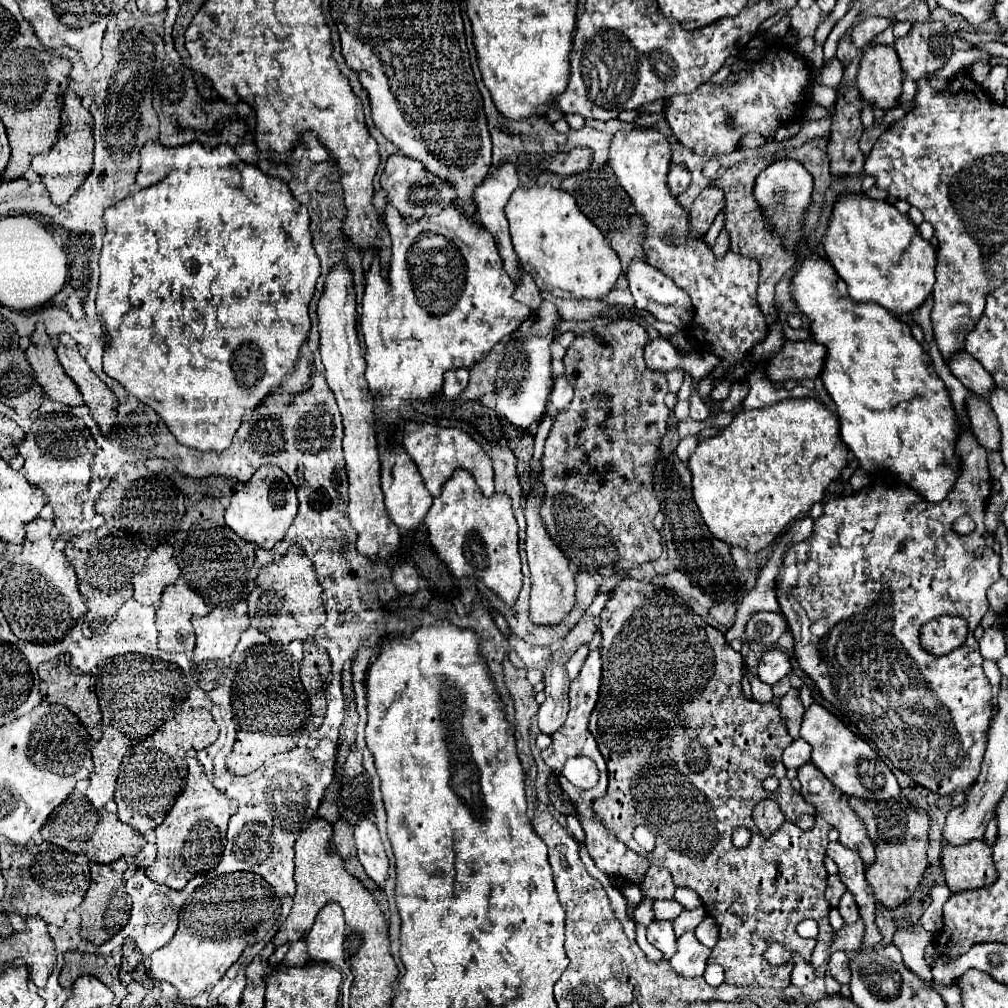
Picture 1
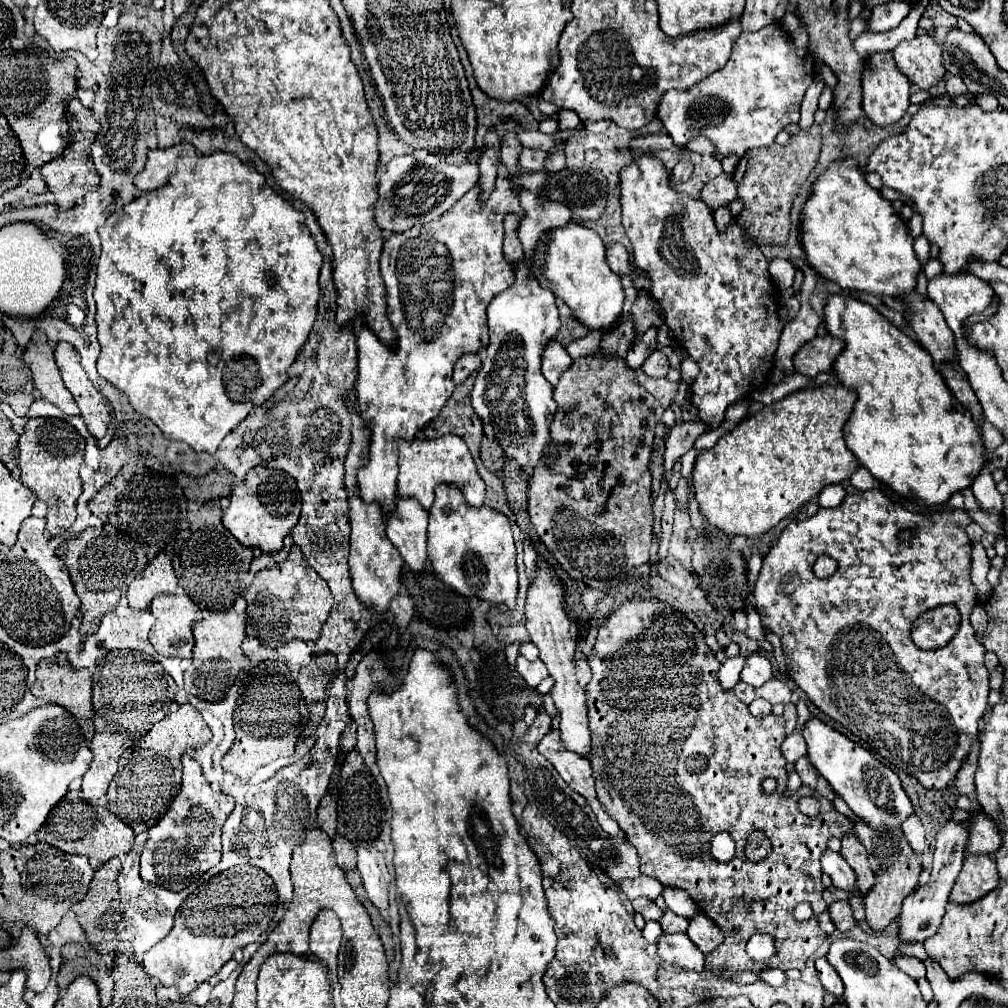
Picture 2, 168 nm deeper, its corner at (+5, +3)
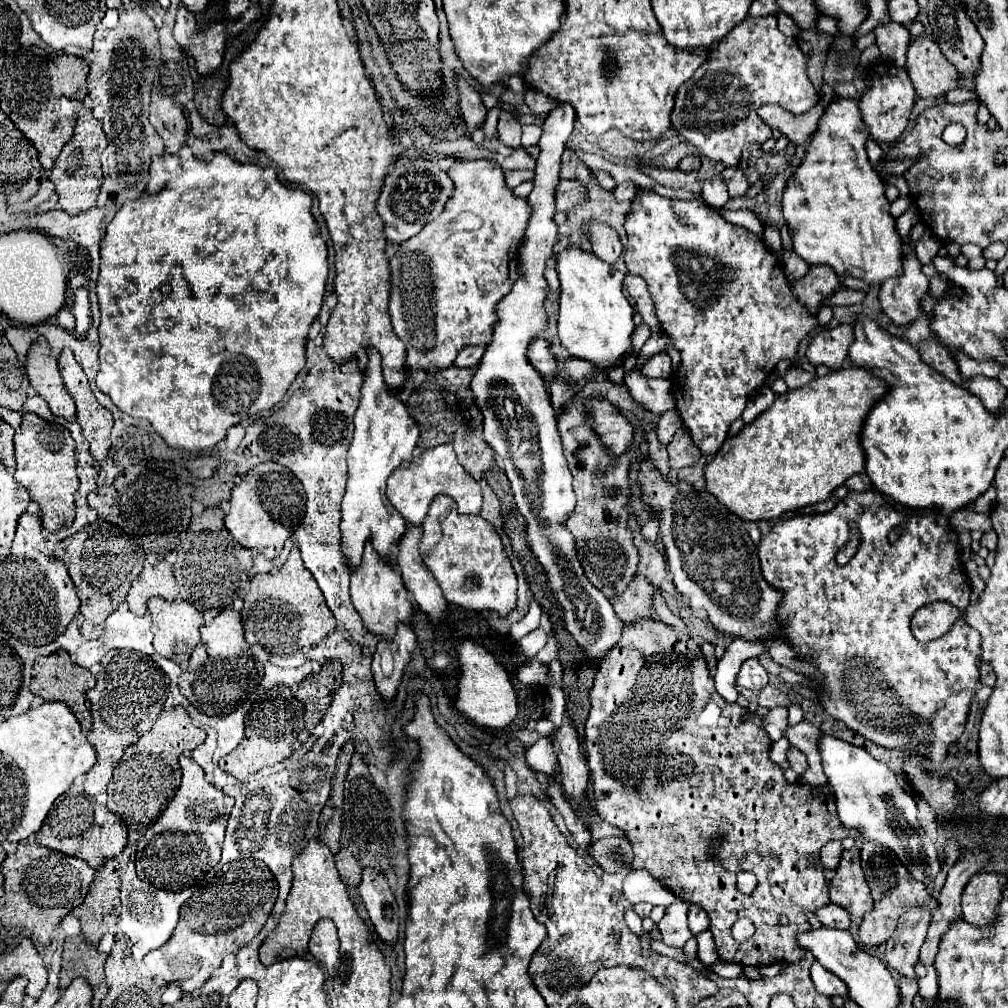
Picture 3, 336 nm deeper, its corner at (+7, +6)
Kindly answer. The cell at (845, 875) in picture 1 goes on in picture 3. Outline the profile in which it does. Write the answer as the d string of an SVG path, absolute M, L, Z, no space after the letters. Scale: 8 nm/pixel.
M828 841L824 847L822 847L822 851L820 851L820 861L822 861L822 865L826 867L826 869L836 869L838 867L838 863L840 863L840 857L842 857L842 851L844 851L844 847L840 845L840 841Z

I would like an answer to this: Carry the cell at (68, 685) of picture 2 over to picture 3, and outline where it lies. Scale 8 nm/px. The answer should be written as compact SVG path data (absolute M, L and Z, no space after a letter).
M58 649L52 655L42 657L42 659L34 661L34 675L36 677L32 677L32 689L30 691L34 695L40 695L46 701L64 701L72 709L72 713L78 717L82 729L88 731L94 723L92 723L92 711L90 711L90 701L88 701L86 693L92 689L92 685L96 681L94 675L88 673L86 669L82 669L80 665L74 665L72 657L66 649Z

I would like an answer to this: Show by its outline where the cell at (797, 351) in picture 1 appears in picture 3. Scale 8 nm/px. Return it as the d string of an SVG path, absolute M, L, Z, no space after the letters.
M838 325L834 329L824 329L810 341L806 357L812 365L828 365L830 369L840 369L852 341L854 325Z

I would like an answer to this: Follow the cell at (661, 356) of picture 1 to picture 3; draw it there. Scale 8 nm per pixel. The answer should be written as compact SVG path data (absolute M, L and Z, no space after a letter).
M658 353L654 355L642 369L642 375L644 377L662 377L662 379L668 379L670 375L674 373L674 367L672 367L672 361L666 353Z

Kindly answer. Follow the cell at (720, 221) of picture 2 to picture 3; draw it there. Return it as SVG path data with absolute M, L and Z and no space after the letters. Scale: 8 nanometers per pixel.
M714 175L704 181L702 199L714 209L722 209L726 205L730 195L728 195L728 187L726 187L726 181L722 175Z

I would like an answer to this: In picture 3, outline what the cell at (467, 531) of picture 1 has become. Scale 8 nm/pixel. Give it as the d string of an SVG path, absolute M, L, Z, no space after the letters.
M438 495L432 501L418 549L448 603L470 611L496 611L502 617L516 607L516 575L498 533L480 515L458 515L450 497Z

